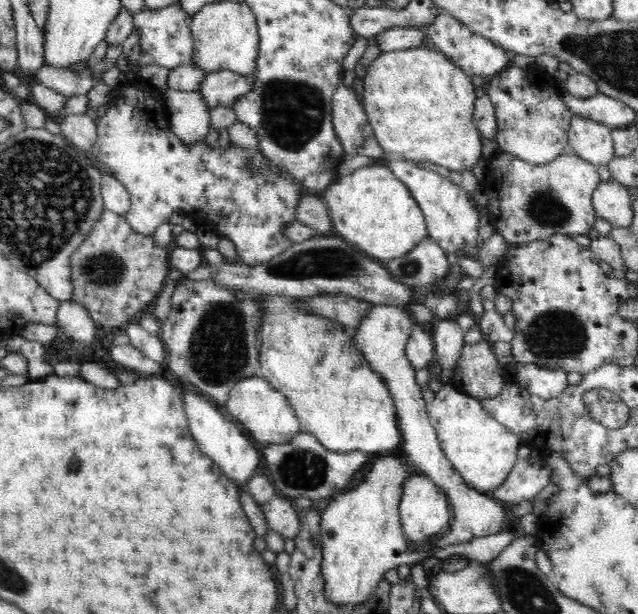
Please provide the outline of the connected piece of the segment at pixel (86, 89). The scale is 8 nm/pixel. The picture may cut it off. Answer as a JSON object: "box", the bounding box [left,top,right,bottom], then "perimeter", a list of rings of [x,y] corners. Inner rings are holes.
{"box":[35,65,97,97],"perimeter":[[[45,65],[35,74],[35,83],[42,84],[60,95],[84,95],[89,97],[94,92],[97,84],[95,77],[88,71],[77,74],[75,71],[60,70],[52,66]]]}

